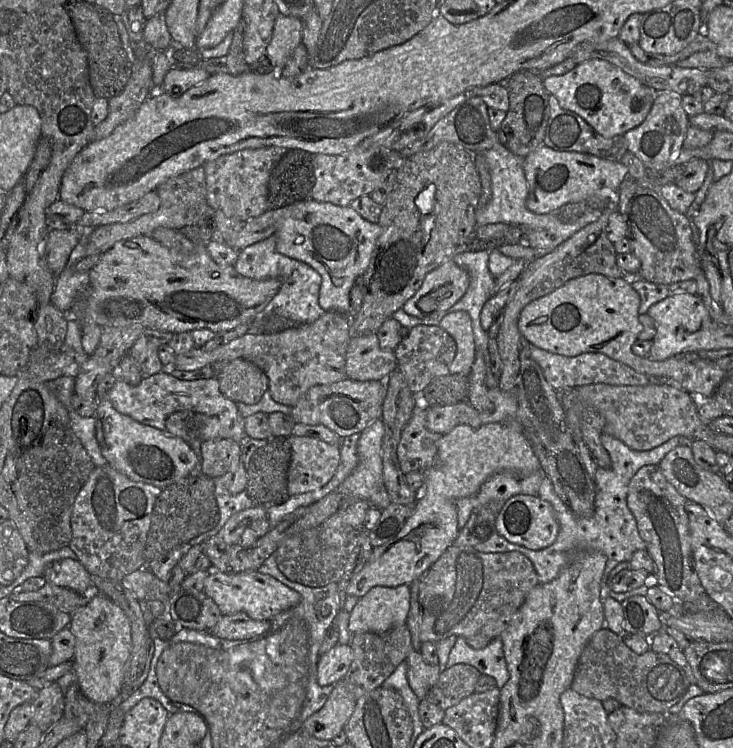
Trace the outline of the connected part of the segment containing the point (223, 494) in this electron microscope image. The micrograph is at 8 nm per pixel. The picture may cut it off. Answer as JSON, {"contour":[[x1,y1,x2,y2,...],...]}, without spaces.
{"contour":[[215,482,214,494,219,509,219,522,214,529,201,535,208,535,208,538,216,537,233,514,257,506,248,497,246,490,232,495,221,482]]}

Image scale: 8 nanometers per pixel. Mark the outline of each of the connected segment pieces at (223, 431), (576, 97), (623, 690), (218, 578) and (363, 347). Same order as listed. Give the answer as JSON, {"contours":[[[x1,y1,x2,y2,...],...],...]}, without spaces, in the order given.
{"contours":[[[159,372,143,377,137,385,130,385,118,378,108,391,107,398,119,413,166,434,182,438,187,443,215,439,231,439,241,443,248,437,244,417,236,402,222,394,217,377,179,380,167,372]],[[602,59,577,64,571,71,560,76,550,76,543,83,562,108,578,114,605,138,624,135,643,123,658,95,655,89]],[[604,627,590,638,582,651,570,689,600,701,613,698,639,712,669,715,670,708,684,697,690,685,682,667,667,654,652,650,637,654,624,644,621,635]],[[210,571,205,580,204,593,219,607,223,615,245,613,254,620,270,621,275,615,295,608,301,595,270,575,257,571,223,573]],[[376,333,353,335,346,354,346,375,357,381,385,381,398,368,394,350,380,347]]]}

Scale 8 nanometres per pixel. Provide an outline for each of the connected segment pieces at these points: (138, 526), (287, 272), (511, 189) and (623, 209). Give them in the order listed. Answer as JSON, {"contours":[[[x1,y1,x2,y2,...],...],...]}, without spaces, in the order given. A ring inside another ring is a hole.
{"contours":[[[109,464,94,468,75,500,71,517,72,538,69,543,77,555,77,560,91,576,122,582,126,575,145,568,145,543,154,505,161,492,162,489,154,485,130,480]],[[274,234,238,250,233,267,244,277,256,280,276,278,281,281,280,289,270,301,267,313,279,313,279,316,287,317,293,324,307,324,326,312,319,304,321,275,307,263,279,253]],[[502,143,497,144,494,148,483,152,483,156,490,169,492,198,485,207,481,207,476,210,476,221,478,227,495,223,527,225,533,231,544,230,544,232,547,232,550,237,556,239,558,247,575,233,587,225,597,221,603,214,603,210,594,209,583,214,574,222,563,222,555,213,536,214,530,211,526,206,528,184,523,169,524,158,520,158,513,154]],[[628,176,622,182,618,194,617,210,627,222,627,238,630,240,632,253,641,261,639,277,664,285,695,280,703,270,687,215,674,210,658,190,644,187]]]}

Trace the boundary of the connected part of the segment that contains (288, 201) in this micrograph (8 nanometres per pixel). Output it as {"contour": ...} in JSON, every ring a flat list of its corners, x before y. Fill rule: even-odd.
{"contour":[[290,149,274,166,267,194,267,209,276,210,311,198,315,184,313,156,300,149]]}

